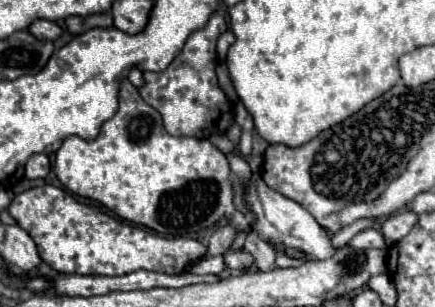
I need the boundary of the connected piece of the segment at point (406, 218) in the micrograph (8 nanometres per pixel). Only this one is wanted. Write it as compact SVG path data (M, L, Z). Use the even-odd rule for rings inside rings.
M402 210L402 212L392 214L390 218L386 218L380 232L384 234L384 238L386 238L388 246L390 246L390 240L398 242L400 238L404 238L412 230L412 226L416 222L418 222L418 214L414 214L412 210Z

